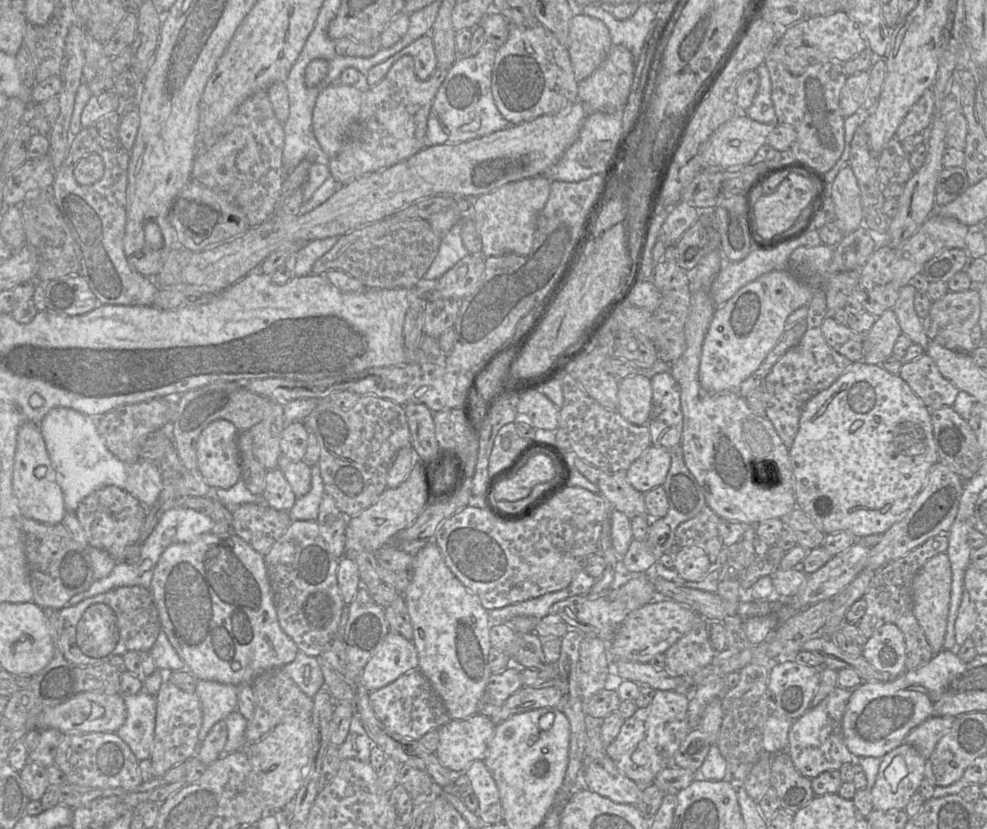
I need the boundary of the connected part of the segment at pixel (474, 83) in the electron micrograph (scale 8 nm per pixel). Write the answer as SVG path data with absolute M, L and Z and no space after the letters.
M486 42L476 55L458 56L433 100L427 121L425 147L466 142L513 125L497 109L491 91L496 50L496 47Z

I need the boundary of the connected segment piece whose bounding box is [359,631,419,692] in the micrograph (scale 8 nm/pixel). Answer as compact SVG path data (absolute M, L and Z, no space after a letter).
M389 631L364 667L359 680L368 692L373 692L418 667L418 653L414 643L397 632Z

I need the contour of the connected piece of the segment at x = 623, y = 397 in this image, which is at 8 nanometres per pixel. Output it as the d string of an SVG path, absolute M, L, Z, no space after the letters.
M643 375L619 380L617 412L631 424L642 426L649 421L652 410L652 385Z

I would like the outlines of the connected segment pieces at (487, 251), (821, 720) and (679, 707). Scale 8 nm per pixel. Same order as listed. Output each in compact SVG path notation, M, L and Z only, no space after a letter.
M544 175L524 178L478 196L471 219L482 240L481 253L485 258L505 254L527 255L534 240L538 215L550 194L551 181Z
M836 686L816 707L809 708L793 721L786 751L805 777L813 779L825 771L839 770L842 764L855 761L845 744L842 730L842 719L851 694L852 690Z
M656 690L652 702L625 720L618 736L605 748L617 769L639 785L651 784L657 774L673 765L674 755L691 727L688 705L691 694L672 690Z

